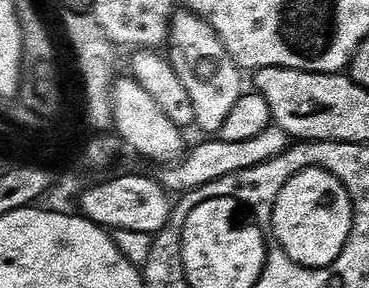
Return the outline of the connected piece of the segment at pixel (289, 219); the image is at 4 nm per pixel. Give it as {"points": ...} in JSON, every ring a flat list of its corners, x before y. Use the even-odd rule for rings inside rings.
{"points":[[307,169,301,173,293,173,290,183,282,187,278,203,274,203,270,233,271,236,276,236,275,244,280,245,282,251,286,251,286,255,304,269,330,267,338,259,338,255,342,255,352,234,352,200,346,187,334,174,325,169]]}

